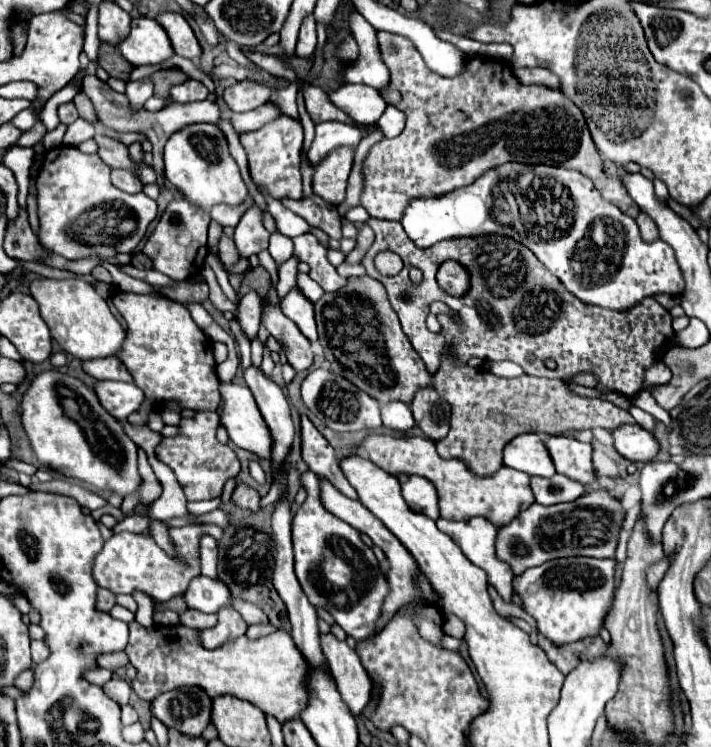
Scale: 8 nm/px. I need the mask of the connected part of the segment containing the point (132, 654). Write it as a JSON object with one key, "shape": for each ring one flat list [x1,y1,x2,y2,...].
{"shape":[[130,622,128,626,130,640,124,652,128,654,130,664,138,670,132,688,142,700,152,702,162,692,182,686,200,686,210,694,210,698,234,694,242,700,254,702,254,706,276,716,280,722,300,716,306,708,312,666,306,662,304,654,300,654,298,646,294,646,294,640,286,630,276,630,258,640,248,640,244,636,226,642,216,650,206,650,198,644,198,630,182,624,172,628,160,624,144,628,138,622]]}

